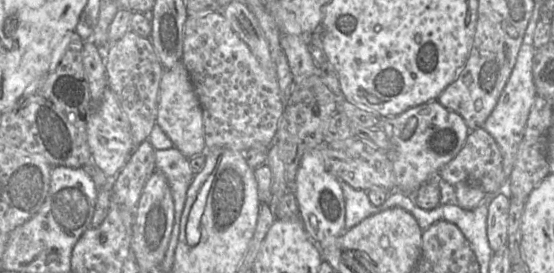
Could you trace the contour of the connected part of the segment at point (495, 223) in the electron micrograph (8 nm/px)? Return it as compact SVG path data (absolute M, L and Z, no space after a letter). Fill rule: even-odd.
M497 194L488 208L487 237L493 252L498 251L508 242L508 217L510 199L503 194Z

